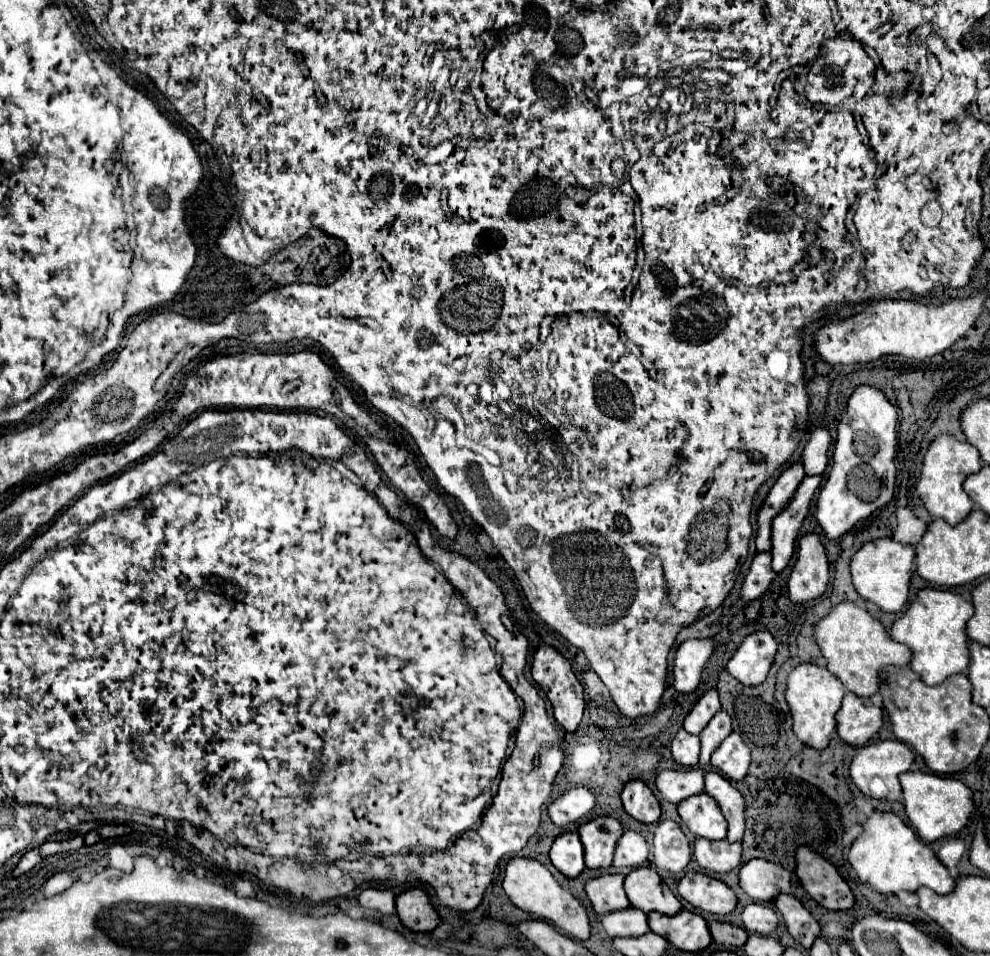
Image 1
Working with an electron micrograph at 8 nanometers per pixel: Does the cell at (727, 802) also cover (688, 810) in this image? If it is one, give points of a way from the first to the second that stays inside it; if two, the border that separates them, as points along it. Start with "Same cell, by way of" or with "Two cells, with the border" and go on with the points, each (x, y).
Two cells, with the border (704, 791), (710, 798), (713, 798), (713, 801), (718, 805), (726, 819), (727, 839)

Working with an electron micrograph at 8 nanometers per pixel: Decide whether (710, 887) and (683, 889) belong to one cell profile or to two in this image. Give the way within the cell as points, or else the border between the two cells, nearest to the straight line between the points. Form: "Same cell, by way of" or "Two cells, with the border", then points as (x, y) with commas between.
Same cell, by way of (698, 897)

